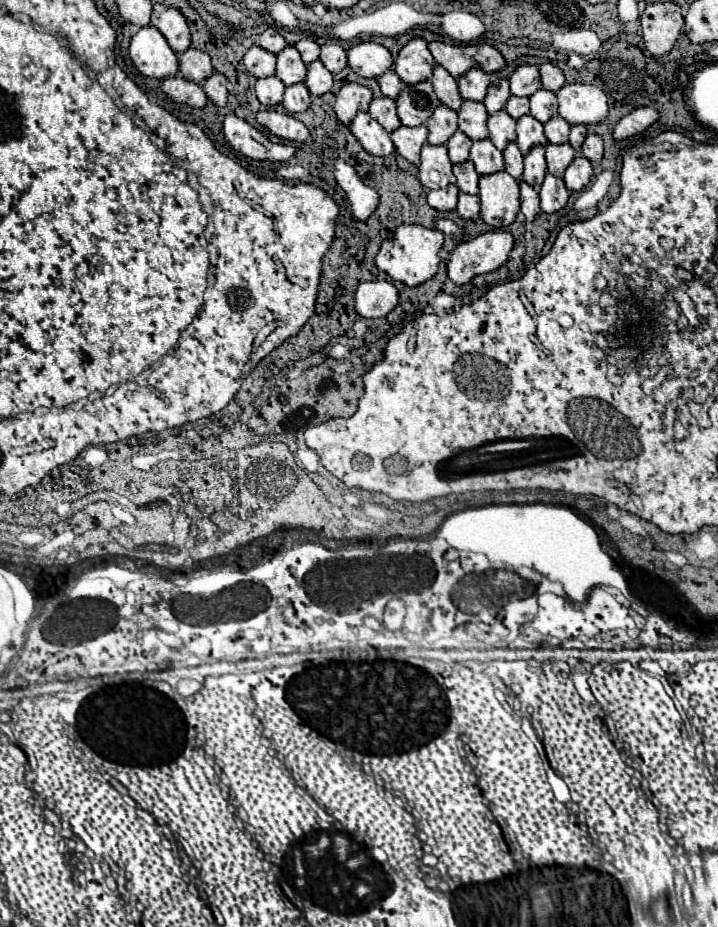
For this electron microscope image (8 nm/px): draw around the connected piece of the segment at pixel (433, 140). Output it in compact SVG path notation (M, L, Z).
M437 106L437 110L429 116L427 120L427 130L429 130L429 144L447 144L447 140L455 134L457 130L457 112L449 110L447 106Z

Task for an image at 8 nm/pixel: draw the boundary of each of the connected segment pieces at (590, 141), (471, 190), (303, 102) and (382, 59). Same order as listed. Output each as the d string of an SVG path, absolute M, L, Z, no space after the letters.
M589 134L587 140L583 142L581 154L583 154L585 158L589 158L591 162L601 162L601 158L603 158L603 140L601 140L601 136Z
M467 160L467 162L463 162L463 164L455 164L453 166L453 174L455 174L455 178L457 178L457 188L461 190L461 192L465 192L465 194L477 194L477 182L479 182L479 176L477 176L477 172L475 172L475 168L473 168L473 162L471 160Z
M303 82L285 88L283 108L285 108L289 114L305 112L309 106L311 106L311 94L309 94L309 90L307 90L307 86L305 86Z
M361 42L347 50L349 68L363 78L379 78L385 70L391 68L393 58L389 50L375 42Z

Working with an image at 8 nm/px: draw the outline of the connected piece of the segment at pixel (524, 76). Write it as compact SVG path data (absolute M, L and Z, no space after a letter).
M531 64L519 66L509 78L509 86L513 96L527 96L527 98L537 90L541 90L541 78L539 78L537 66L531 66Z

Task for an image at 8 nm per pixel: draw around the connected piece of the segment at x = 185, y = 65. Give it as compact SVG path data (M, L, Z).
M189 48L179 54L179 72L189 82L203 82L205 78L209 78L209 74L213 74L211 58L201 50Z

